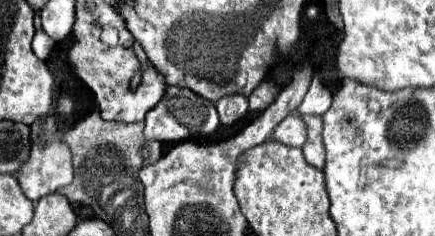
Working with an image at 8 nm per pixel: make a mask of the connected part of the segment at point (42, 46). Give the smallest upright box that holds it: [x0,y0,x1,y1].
[33,29,55,59]

